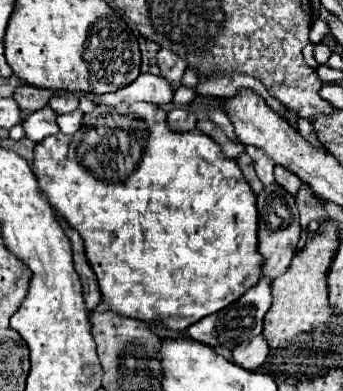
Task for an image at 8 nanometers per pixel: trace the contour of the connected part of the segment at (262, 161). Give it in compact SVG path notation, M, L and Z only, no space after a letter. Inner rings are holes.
M245 146L245 152L251 156L255 172L257 172L259 180L263 182L263 186L271 186L275 182L275 178L273 178L275 162L271 162L271 158L267 158L261 150L255 150L253 146Z

